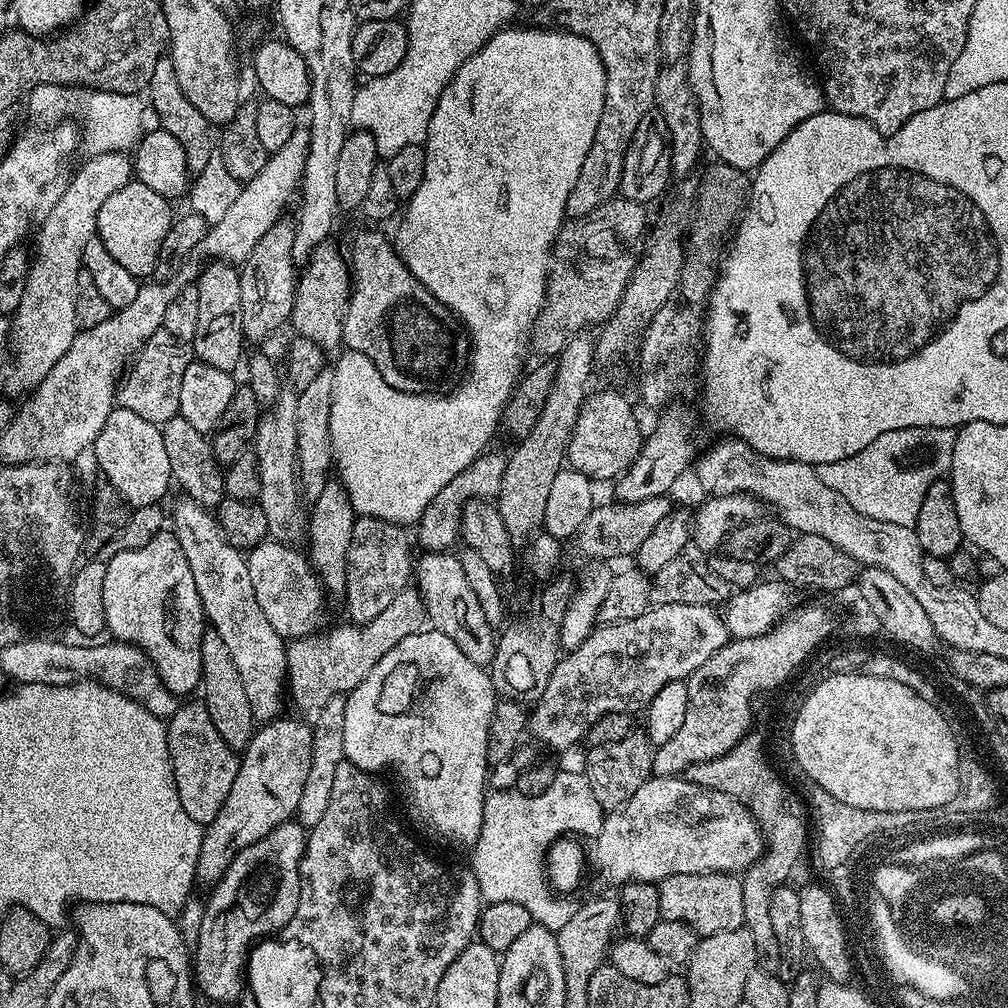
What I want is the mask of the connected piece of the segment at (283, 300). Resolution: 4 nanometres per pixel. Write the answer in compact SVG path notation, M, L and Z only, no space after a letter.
M281 218L271 226L239 269L243 334L250 344L264 341L292 317L299 275L292 254L296 230L293 223L286 220Z

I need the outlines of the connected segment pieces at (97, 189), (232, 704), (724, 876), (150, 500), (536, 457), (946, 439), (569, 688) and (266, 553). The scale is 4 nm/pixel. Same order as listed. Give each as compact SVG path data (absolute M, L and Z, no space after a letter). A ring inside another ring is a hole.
M107 152L97 156L91 155L77 172L75 169L71 173L62 198L58 198L58 206L50 210L46 222L41 224L35 233L36 252L34 248L31 253L32 265L26 278L26 290L22 290L22 302L18 302L18 310L10 320L10 367L6 377L10 391L31 393L46 378L46 374L50 373L66 350L69 350L78 331L74 298L78 286L78 274L84 266L82 250L86 250L86 242L90 242L90 238L96 235L98 210L102 210L106 198L110 198L114 190L122 190L122 186L126 186L133 176L133 161L125 153Z
M214 630L205 631L202 638L200 688L202 693L204 692L202 702L210 714L210 722L214 722L214 730L222 734L222 742L226 742L226 746L231 748L242 750L252 740L252 707L246 699L246 690L242 687L238 666L234 666L234 658L230 658L230 649L226 647L226 642L222 642L222 634Z
M703 872L702 874L674 874L658 884L660 919L682 922L703 938L722 930L744 927L742 914L742 879L730 872Z
M116 406L112 409L105 426L94 445L96 464L101 468L103 479L108 480L126 498L133 508L160 504L173 483L170 458L166 458L166 445L162 443L161 425L146 422L134 410Z
M581 334L566 342L556 360L556 377L550 398L546 398L546 407L542 409L538 422L534 422L534 430L527 432L517 443L520 445L508 456L506 474L502 474L500 490L495 493L494 503L502 514L502 522L506 524L508 537L513 542L527 541L541 531L550 486L565 467L568 440L578 422L580 408L586 399L584 387L592 376L595 364L596 342L591 335Z
M907 428L906 430L886 430L886 434L878 434L866 450L858 450L850 458L842 458L842 462L826 462L815 465L818 478L830 486L830 490L842 494L858 514L866 514L866 518L878 518L878 522L894 522L894 526L912 528L918 518L918 510L922 510L922 498L926 498L926 490L932 481L947 473L952 467L952 451L956 443L957 429L954 428ZM925 448L932 452L932 461L929 464L916 464L913 468L904 468L904 456Z
M668 603L658 604L649 607L649 609L638 616L638 618L624 619L622 622L599 625L593 629L591 635L586 638L586 642L580 647L576 647L574 651L567 653L561 657L559 663L556 664L553 674L550 676L550 682L547 683L546 690L543 691L542 698L533 705L529 715L529 733L533 735L538 741L554 750L566 750L570 746L580 743L587 737L590 726L594 724L599 718L602 718L608 713L624 713L631 714L639 713L645 709L645 706L653 700L655 694L662 690L670 681L685 681L693 672L698 670L707 659L712 658L714 654L728 644L730 635L728 628L725 625L723 617L716 611L711 609L711 605L705 604L688 604L688 603Z
M267 540L249 549L246 556L247 573L253 583L255 600L269 619L270 626L285 640L303 639L315 631L326 590L307 561L307 555L288 546L281 541Z

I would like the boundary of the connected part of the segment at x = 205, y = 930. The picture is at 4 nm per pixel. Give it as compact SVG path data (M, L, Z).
M289 822L278 826L238 853L218 883L211 885L212 897L203 905L201 930L194 945L194 984L203 999L234 1003L246 988L250 949L296 920L300 863L307 841L303 825Z

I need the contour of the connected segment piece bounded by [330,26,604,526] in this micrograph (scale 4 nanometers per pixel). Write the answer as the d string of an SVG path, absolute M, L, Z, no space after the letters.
M505 26L499 32L495 32L469 60L462 62L462 66L458 66L454 78L450 78L450 82L442 90L428 123L428 137L422 145L426 154L426 174L422 174L422 182L418 185L418 190L414 190L414 194L406 202L405 208L408 209L403 209L399 217L400 225L396 228L396 236L394 235L396 253L404 259L410 274L414 274L418 282L425 284L430 294L438 298L438 302L448 305L452 315L457 317L459 323L466 329L470 337L472 373L449 396L432 396L431 391L394 390L385 382L382 374L378 374L378 366L374 366L370 358L351 350L341 351L339 353L341 356L336 360L336 368L331 369L334 390L330 402L330 442L334 472L335 475L340 475L337 476L338 482L344 487L344 494L352 504L353 511L361 516L373 516L401 526L415 525L420 519L422 510L430 506L434 494L438 494L438 490L442 490L442 486L446 486L450 478L462 474L466 466L470 466L477 458L483 456L491 445L488 443L491 442L496 428L498 432L501 427L504 407L508 404L512 391L516 389L516 382L520 379L522 369L525 367L524 348L526 352L526 341L529 339L532 323L538 318L540 308L544 304L552 245L555 244L556 235L566 223L566 198L570 198L570 190L574 190L574 182L578 182L582 162L586 162L586 154L594 142L594 130L598 130L598 118L602 118L604 67L594 45L586 38L574 35L572 32L557 30L552 26L512 27Z

